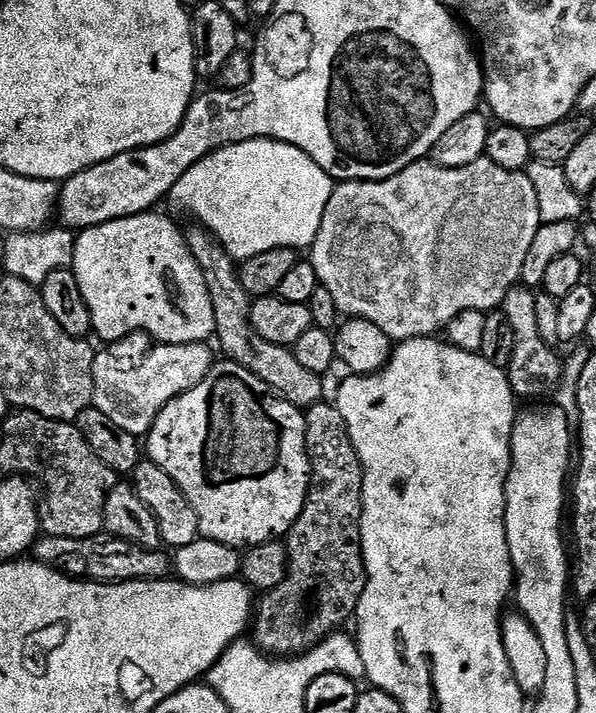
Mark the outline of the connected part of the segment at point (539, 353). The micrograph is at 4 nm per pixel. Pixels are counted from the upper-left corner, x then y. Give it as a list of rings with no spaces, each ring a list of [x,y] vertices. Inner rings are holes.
[[[523,286],[510,289],[506,294],[502,310],[506,318],[510,318],[510,326],[514,326],[516,341],[514,342],[514,358],[510,358],[507,366],[508,381],[512,392],[524,402],[536,402],[547,394],[555,393],[559,388],[564,374],[564,363],[562,356],[556,353],[557,349],[547,344],[538,334],[538,322],[534,311],[534,302],[537,293],[533,289]]]

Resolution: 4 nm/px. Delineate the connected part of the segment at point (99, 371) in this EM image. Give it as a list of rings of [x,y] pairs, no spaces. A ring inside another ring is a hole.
[[[157,343],[133,368],[111,368],[104,354],[97,355],[94,362],[94,407],[102,410],[114,426],[122,426],[138,438],[147,437],[160,411],[174,398],[194,390],[210,374],[214,363],[207,343],[161,344]]]

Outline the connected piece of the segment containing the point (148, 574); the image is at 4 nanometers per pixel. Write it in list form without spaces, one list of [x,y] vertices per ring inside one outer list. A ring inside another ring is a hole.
[[[107,534],[81,540],[41,535],[34,545],[34,556],[40,563],[57,568],[66,576],[83,578],[89,582],[163,580],[170,572],[169,553],[152,551],[156,550],[142,544],[134,544],[131,540],[119,540],[117,536]]]

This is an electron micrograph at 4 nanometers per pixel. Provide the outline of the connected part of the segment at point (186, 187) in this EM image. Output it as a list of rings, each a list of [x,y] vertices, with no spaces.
[[[251,140],[219,148],[202,157],[178,178],[171,199],[177,200],[196,219],[193,221],[199,227],[207,228],[233,260],[243,262],[266,254],[266,250],[311,249],[318,226],[322,226],[322,214],[326,214],[326,202],[330,202],[333,187],[332,177],[298,146],[281,140]]]

